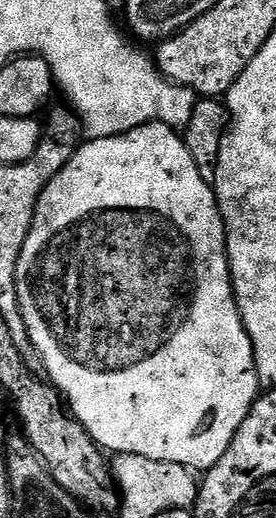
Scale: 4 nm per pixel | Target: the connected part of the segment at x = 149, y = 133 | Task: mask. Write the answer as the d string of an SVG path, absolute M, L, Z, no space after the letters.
M145 122L143 126L137 126L135 130L130 130L127 134L98 136L93 140L83 141L69 164L46 185L36 204L32 228L28 232L28 240L24 240L24 252L20 252L20 264L16 268L16 288L20 292L20 308L24 312L24 324L28 324L28 336L32 336L32 344L36 344L36 352L40 352L40 356L44 360L45 377L57 386L58 393L68 403L70 413L77 418L79 424L88 431L92 440L98 443L103 451L109 452L111 455L135 454L136 456L148 456L148 460L168 460L172 464L188 466L194 472L211 470L220 460L220 456L224 456L224 452L228 452L228 444L232 444L240 424L244 424L248 412L254 406L254 401L258 399L260 393L258 369L254 359L254 345L248 336L246 325L242 323L242 317L234 299L234 285L230 279L230 261L226 255L226 225L218 207L218 198L214 195L214 187L208 181L202 167L196 164L192 152L188 152L185 137L175 127L165 126L162 122Z

